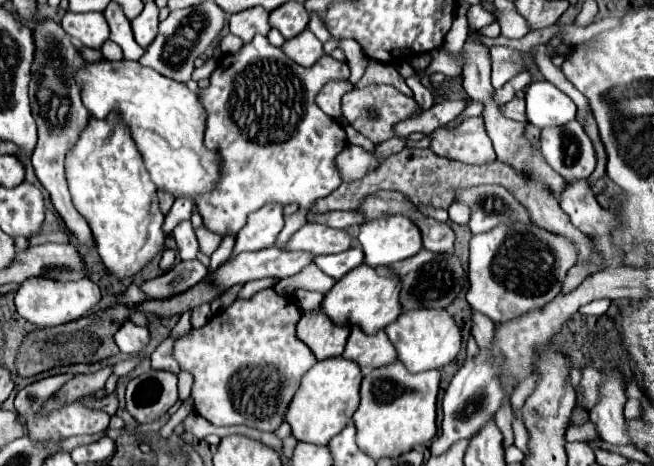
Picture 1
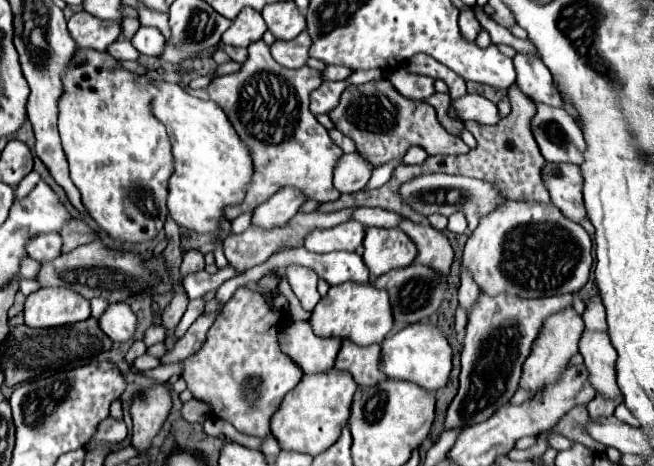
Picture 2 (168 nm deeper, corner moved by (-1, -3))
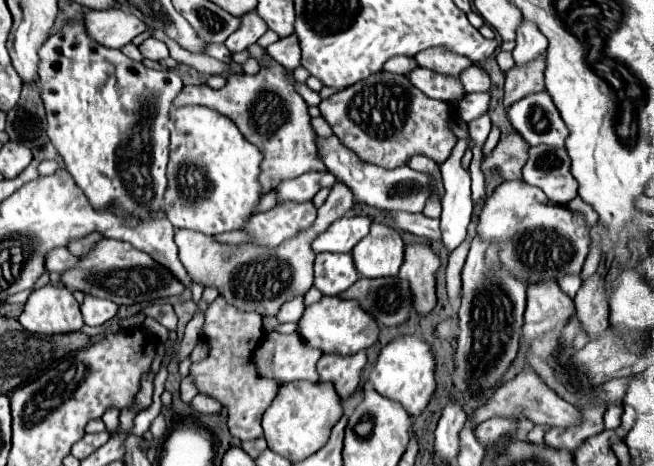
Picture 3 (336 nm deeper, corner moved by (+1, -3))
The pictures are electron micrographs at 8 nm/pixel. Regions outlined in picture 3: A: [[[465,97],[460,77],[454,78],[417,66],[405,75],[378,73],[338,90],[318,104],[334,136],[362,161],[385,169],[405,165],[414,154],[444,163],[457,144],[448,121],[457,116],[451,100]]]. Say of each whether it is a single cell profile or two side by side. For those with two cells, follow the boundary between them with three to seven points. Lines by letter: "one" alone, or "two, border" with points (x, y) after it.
A: two, border (406, 76), (411, 84), (419, 88), (426, 95), (450, 102)

